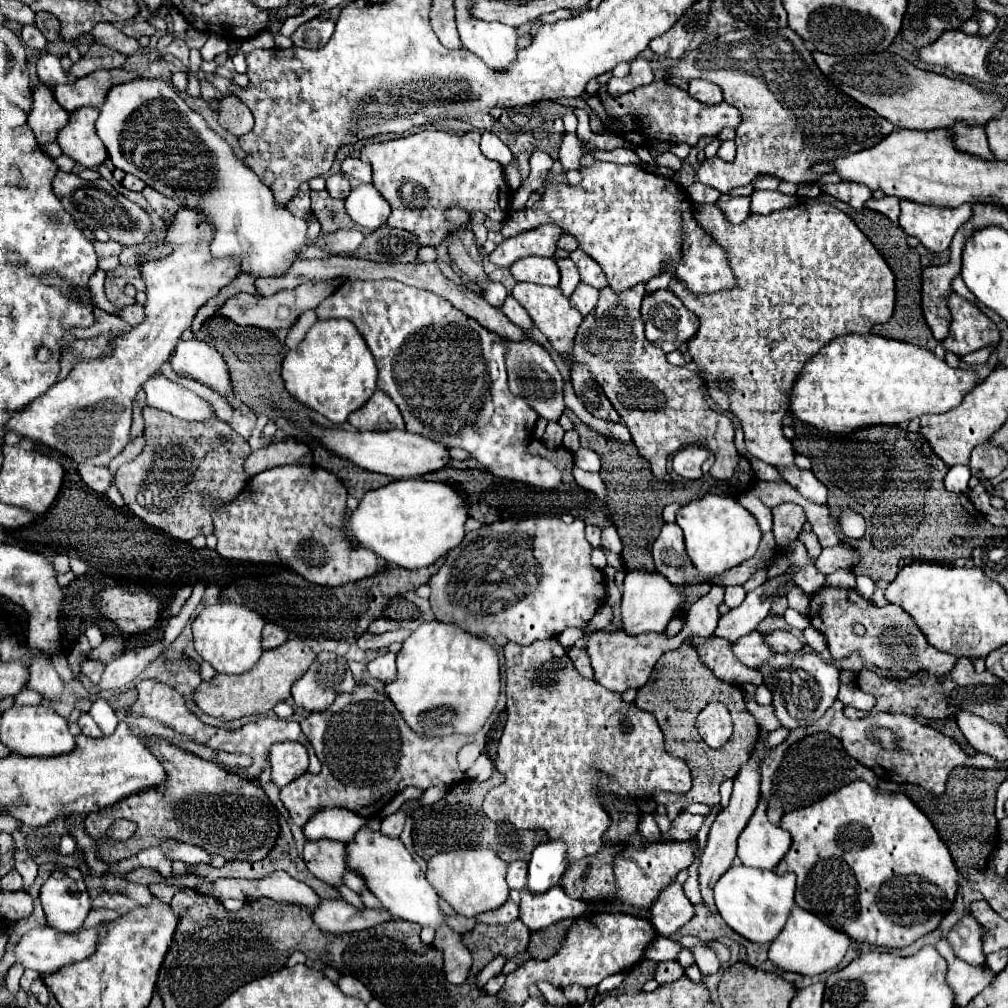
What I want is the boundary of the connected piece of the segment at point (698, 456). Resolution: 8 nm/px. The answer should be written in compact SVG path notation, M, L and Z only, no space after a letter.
M685 447L673 457L673 471L683 479L699 479L703 475L701 465L709 457L709 451L703 447Z

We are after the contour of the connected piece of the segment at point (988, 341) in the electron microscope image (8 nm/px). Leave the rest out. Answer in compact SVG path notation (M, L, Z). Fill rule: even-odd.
M951 293L949 309L953 315L953 323L947 339L943 341L945 351L953 351L959 357L965 357L967 353L977 351L985 345L997 345L999 329L985 313L981 313L979 307L971 305L957 293Z

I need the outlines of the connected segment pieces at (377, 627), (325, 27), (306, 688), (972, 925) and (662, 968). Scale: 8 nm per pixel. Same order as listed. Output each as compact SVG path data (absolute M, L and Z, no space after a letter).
M375 619L371 625L369 625L369 633L385 633L385 631L391 631L391 629L397 629L399 623L393 621L393 619Z
M311 19L309 23L305 23L303 27L299 27L291 39L297 47L305 47L305 49L319 49L323 47L331 35L333 35L333 23L331 21L317 21L317 19Z
M335 653L317 655L309 671L295 681L293 701L309 713L321 713L331 707L337 695L353 693L355 681L347 661Z
M963 915L947 933L953 953L969 965L985 965L983 953L983 925L973 915Z
M665 961L665 963L659 963L655 971L655 981L659 985L665 985L669 981L677 981L683 975L685 975L685 969L677 961Z

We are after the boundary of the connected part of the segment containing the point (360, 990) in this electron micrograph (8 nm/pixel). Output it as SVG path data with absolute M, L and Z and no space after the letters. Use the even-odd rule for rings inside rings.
M341 977L341 979L339 979L339 989L341 989L345 995L349 995L349 997L357 997L357 999L361 999L361 1001L365 1001L365 1003L371 1001L369 989L367 989L361 981L357 981L355 977Z

